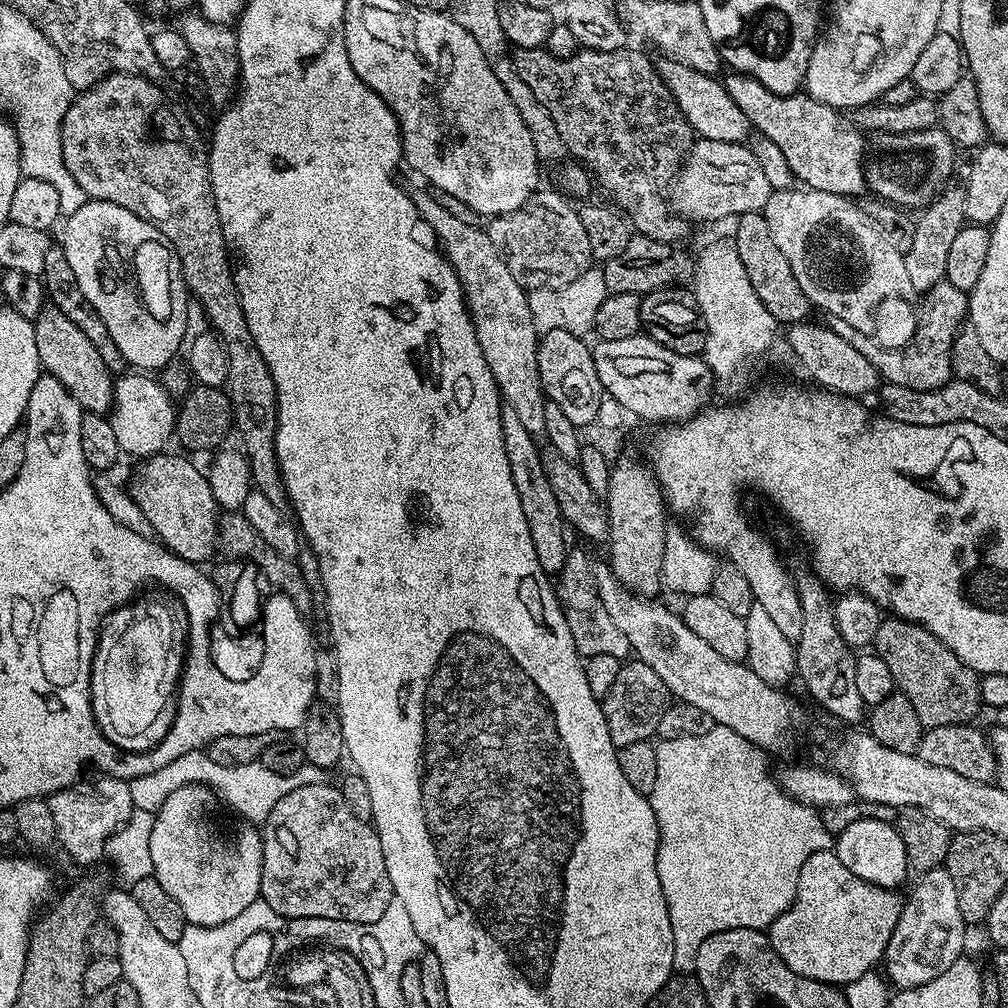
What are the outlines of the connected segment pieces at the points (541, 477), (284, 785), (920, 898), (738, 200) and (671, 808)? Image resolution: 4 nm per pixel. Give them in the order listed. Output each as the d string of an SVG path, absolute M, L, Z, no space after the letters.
M507 406L501 407L500 418L502 420L502 443L506 446L506 459L510 462L510 478L514 478L514 490L518 490L518 502L522 502L522 514L526 514L526 526L530 526L530 538L534 541L534 554L538 554L538 566L542 566L544 572L558 574L566 562L570 545L564 541L564 531L566 531L564 516L560 512L558 498L554 498L554 490L551 489L550 482L546 478L546 470L540 458L541 449L536 448L537 441L526 430L526 426L518 422L518 414L514 414L514 410Z
M200 749L198 751L187 751L186 754L182 754L179 758L174 758L172 762L167 766L162 766L159 770L154 770L151 774L144 774L141 778L132 779L129 781L130 796L133 807L137 811L148 812L148 814L155 813L160 808L162 802L166 800L175 792L175 790L181 789L182 786L188 784L202 784L205 787L212 789L213 793L217 794L219 799L224 798L225 802L236 811L240 812L244 817L245 821L252 824L262 824L266 817L269 816L270 810L278 804L279 798L284 798L290 794L293 790L301 789L302 786L316 785L325 783L326 772L325 769L316 767L313 764L304 762L297 765L293 775L284 775L279 769L275 767L270 768L264 765L263 761L257 760L246 765L238 766L223 766L212 760L207 754L207 751Z
M947 867L926 870L915 879L916 885L904 900L898 926L894 926L894 934L890 934L890 942L886 946L882 961L886 979L896 990L917 988L926 986L926 982L934 982L934 978L938 978L942 970L950 970L950 966L954 966L954 962L965 955L966 925L962 910L958 910L954 878L950 878Z
M697 139L693 143L690 155L685 159L682 165L682 171L677 175L674 181L674 189L676 188L676 204L674 200L674 208L679 215L683 216L689 222L695 220L724 220L727 216L737 218L746 214L747 212L761 212L763 213L766 202L773 194L773 188L770 186L770 181L766 178L766 173L762 171L762 166L758 166L758 158L754 158L751 147L745 146L743 143L731 144L730 142L714 142L713 140Z
M717 724L710 730L706 730L706 734L660 740L656 744L656 753L658 754L658 778L654 782L654 790L650 799L654 818L658 822L660 831L658 882L662 882L662 894L666 898L670 926L674 930L674 969L677 973L688 974L695 969L698 946L702 946L702 942L706 942L706 938L731 928L766 930L786 909L792 907L798 890L798 874L802 874L802 866L806 862L806 858L810 858L812 852L831 849L834 844L834 836L825 826L821 813L817 809L811 808L808 804L798 803L794 797L788 795L780 787L774 772L772 776L771 770L768 769L768 760L764 757L767 755L750 742L746 742L746 738L742 738L742 734L734 734L732 728Z

